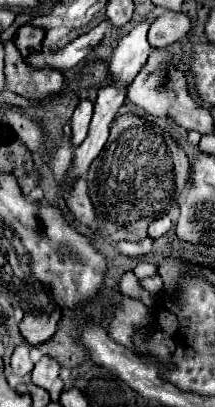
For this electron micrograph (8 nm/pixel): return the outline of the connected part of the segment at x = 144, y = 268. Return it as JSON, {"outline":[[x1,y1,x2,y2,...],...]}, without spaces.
{"outline":[[146,261,138,263,137,266,133,269,133,273,139,280,158,275,157,267,154,264]]}

